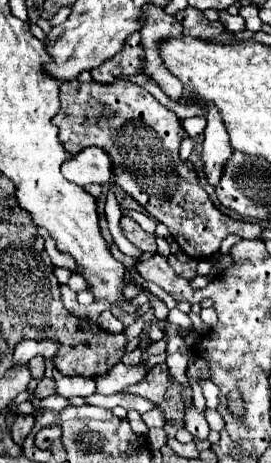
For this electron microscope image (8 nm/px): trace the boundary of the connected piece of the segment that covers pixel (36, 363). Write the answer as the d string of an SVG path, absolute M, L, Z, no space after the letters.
M36 355L36 357L32 357L30 363L28 363L28 365L30 365L30 371L32 371L32 375L34 375L36 379L42 379L42 377L44 377L44 369L46 369L44 361L46 361L46 357Z

